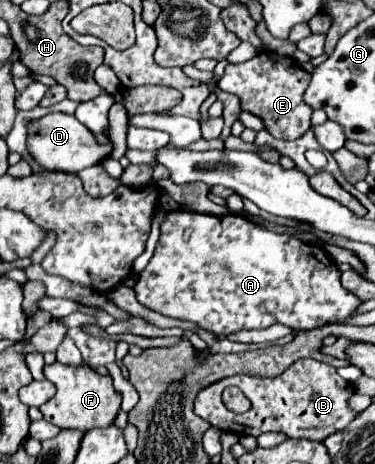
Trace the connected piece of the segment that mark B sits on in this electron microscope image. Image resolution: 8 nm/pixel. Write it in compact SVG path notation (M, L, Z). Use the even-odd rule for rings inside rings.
M299 359L275 379L235 375L211 383L209 387L201 389L201 393L197 395L195 413L205 421L209 421L213 427L237 435L257 437L267 431L281 431L293 439L323 441L327 435L341 431L357 415L347 407L347 399L351 397L351 393L353 393L351 383L339 377L335 367L321 363L317 359ZM227 385L237 385L247 395L247 399L251 401L249 411L233 413L223 405L221 393Z

